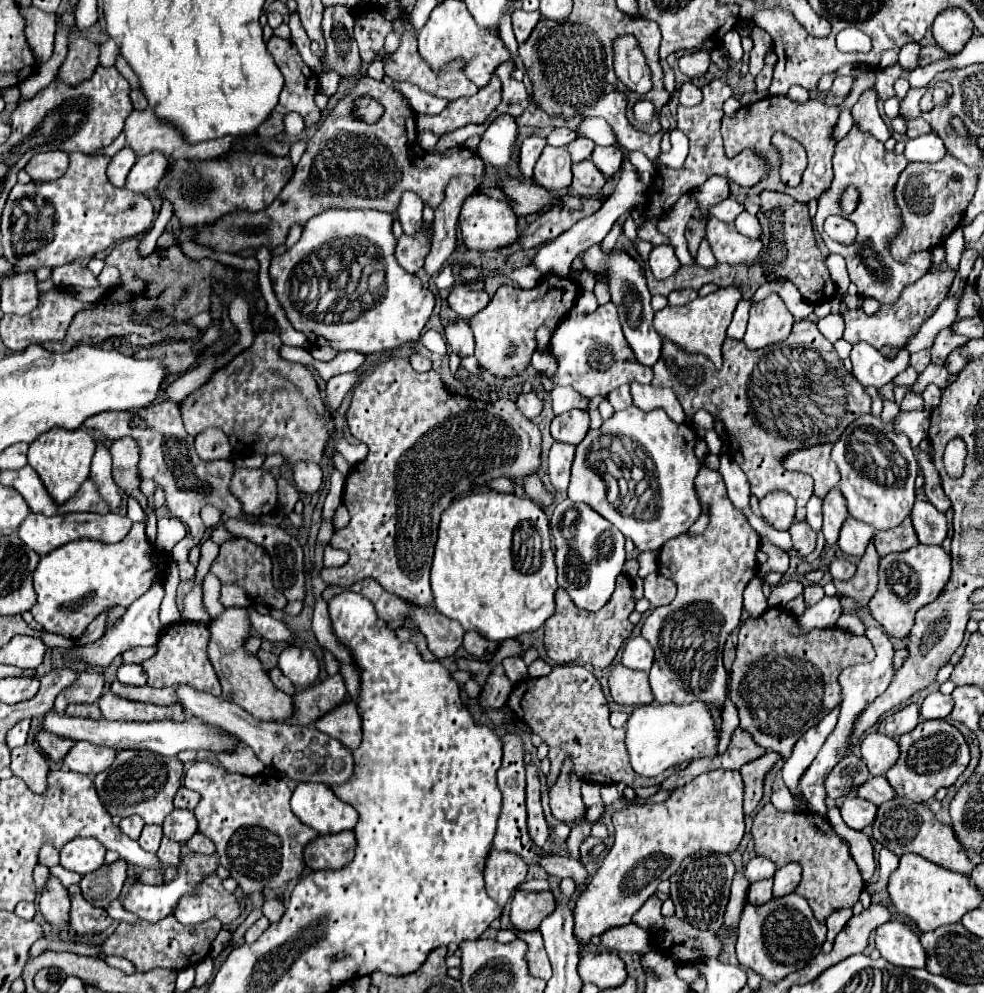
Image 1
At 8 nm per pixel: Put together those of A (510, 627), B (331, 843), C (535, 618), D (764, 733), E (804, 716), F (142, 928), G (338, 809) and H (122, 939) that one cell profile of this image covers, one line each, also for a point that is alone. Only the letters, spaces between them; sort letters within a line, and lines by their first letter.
A C
B
D E
F H
G

